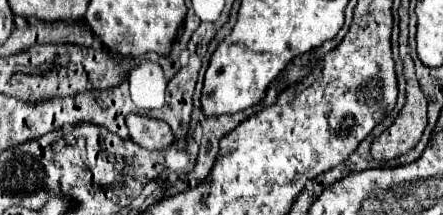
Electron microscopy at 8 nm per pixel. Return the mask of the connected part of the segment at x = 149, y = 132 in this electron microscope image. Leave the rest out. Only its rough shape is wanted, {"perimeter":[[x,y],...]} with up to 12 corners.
{"perimeter":[[129,115],[131,139],[165,149],[175,135],[165,121]]}

